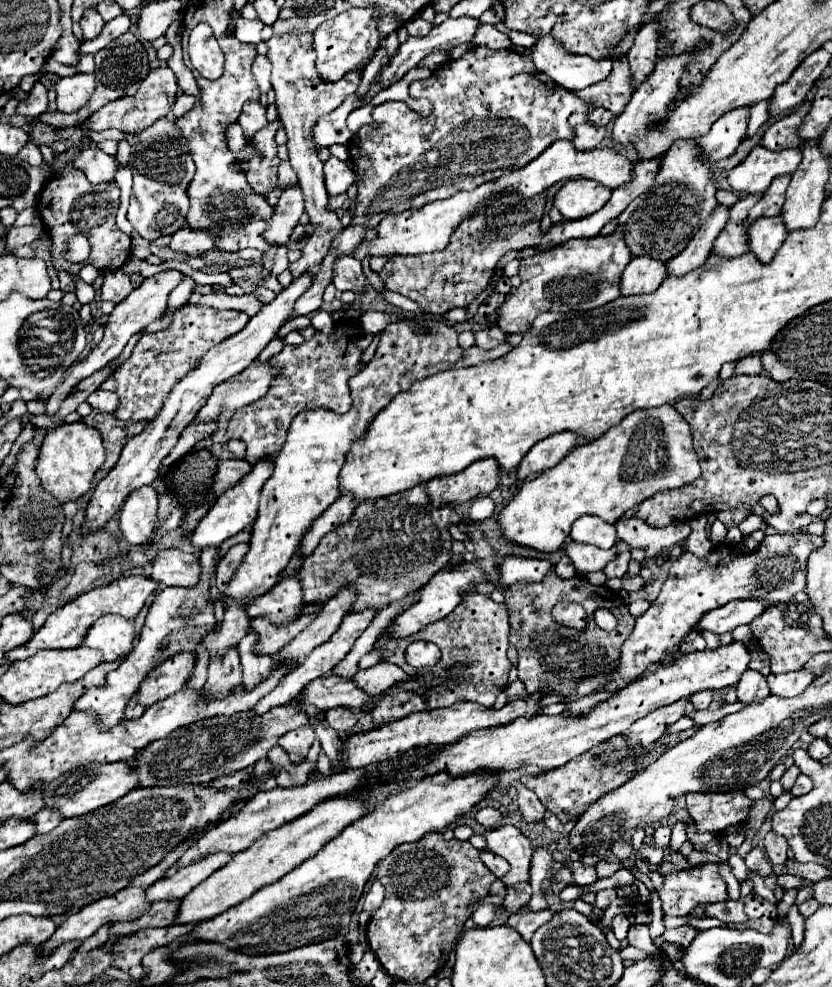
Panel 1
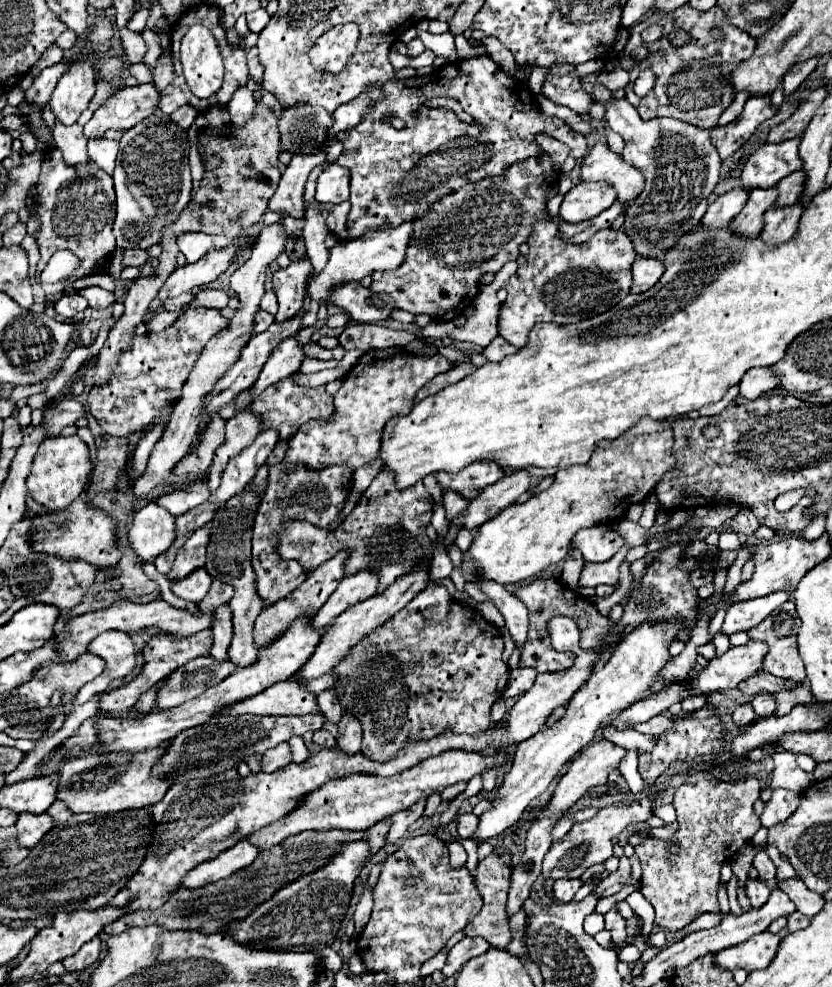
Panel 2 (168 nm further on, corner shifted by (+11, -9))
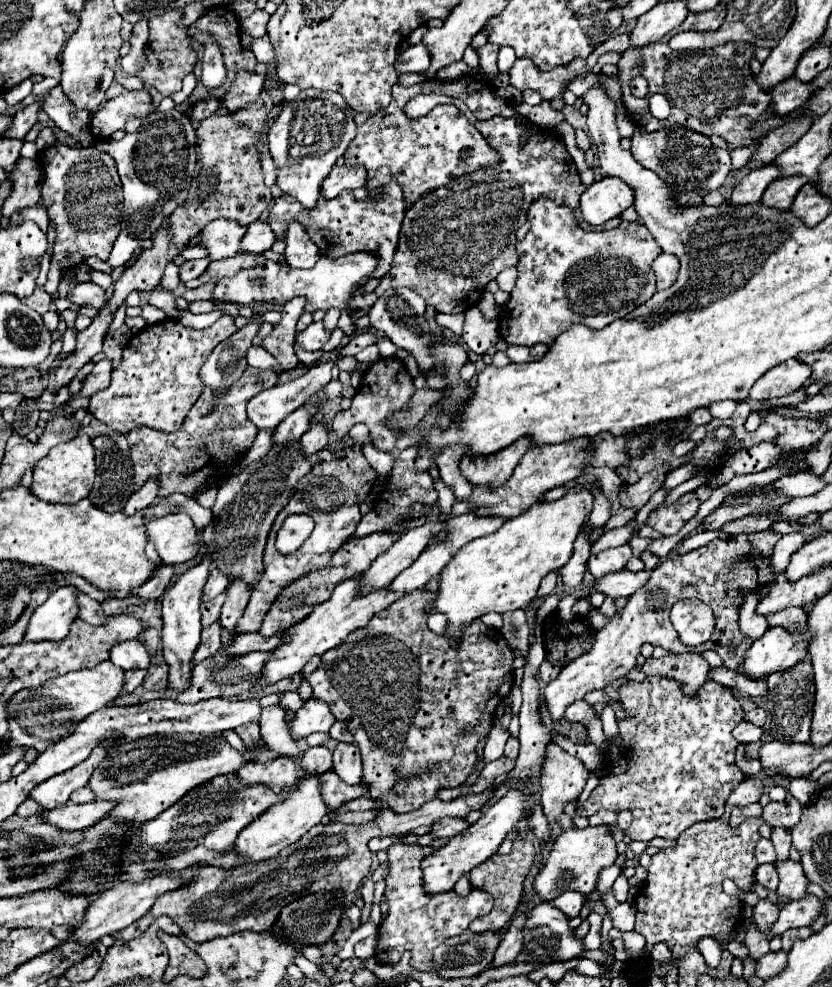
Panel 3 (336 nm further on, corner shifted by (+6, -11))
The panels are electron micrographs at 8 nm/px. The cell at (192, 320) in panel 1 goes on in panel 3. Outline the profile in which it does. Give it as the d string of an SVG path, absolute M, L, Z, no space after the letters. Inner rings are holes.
M222 316L216 324L212 324L210 328L204 330L194 330L188 326L182 326L178 320L166 318L154 326L146 326L142 332L134 334L130 338L130 342L124 348L124 358L122 364L112 372L112 384L110 388L94 394L90 398L90 412L104 424L108 424L112 430L118 430L122 434L138 428L138 426L148 426L148 428L156 428L160 432L176 432L184 418L188 416L190 408L194 406L194 402L198 400L204 384L198 376L202 364L206 362L206 358L210 356L210 352L226 338L232 336L236 332L234 326L234 316Z

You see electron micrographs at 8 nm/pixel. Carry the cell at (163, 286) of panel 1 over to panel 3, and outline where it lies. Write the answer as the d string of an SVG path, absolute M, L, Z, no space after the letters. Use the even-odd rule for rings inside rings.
M256 220L254 224L248 226L248 234L242 240L242 252L254 252L260 254L274 244L274 232L268 224L268 220Z

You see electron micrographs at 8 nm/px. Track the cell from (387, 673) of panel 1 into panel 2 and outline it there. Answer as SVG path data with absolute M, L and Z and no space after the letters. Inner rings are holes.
M343 712L337 732L337 748L345 750L347 754L355 754L357 750L361 750L361 736L361 720L349 712Z

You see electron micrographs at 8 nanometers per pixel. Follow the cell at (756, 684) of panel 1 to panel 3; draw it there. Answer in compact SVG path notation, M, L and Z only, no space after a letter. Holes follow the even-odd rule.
M740 722L740 724L734 728L732 736L734 736L738 742L744 742L744 744L758 742L760 736L762 736L762 728L758 728L758 726L750 724L750 722Z

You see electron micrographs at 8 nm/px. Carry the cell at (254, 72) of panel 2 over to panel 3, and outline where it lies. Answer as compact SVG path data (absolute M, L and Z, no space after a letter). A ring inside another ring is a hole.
M268 36L252 40L252 48L250 50L254 52L256 60L262 62L262 64L268 64L268 62L274 60L274 48L272 48L272 42L270 42Z

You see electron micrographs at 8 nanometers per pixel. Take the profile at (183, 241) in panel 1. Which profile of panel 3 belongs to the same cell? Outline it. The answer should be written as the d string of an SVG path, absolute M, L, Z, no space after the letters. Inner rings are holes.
M218 218L204 228L202 244L208 248L208 256L212 260L222 260L240 252L240 242L244 234L246 226L242 226L240 222Z

